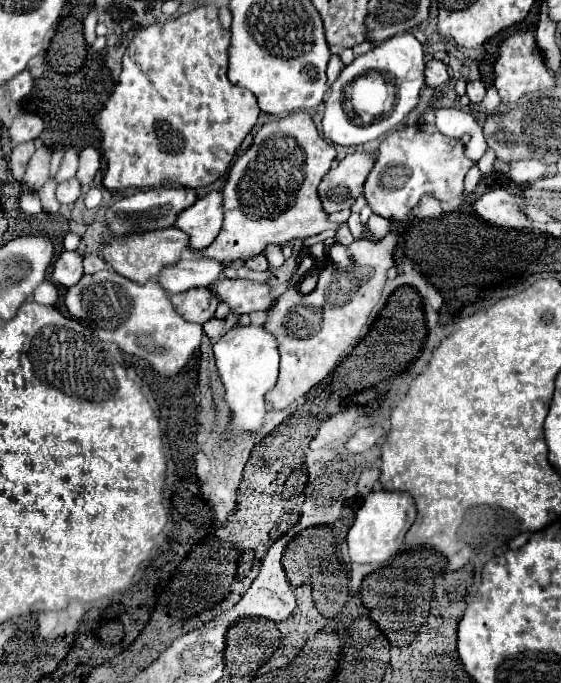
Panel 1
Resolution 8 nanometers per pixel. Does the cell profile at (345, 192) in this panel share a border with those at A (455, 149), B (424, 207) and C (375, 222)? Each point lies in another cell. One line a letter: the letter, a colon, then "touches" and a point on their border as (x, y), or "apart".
A: touches (369, 174)
B: apart
C: apart

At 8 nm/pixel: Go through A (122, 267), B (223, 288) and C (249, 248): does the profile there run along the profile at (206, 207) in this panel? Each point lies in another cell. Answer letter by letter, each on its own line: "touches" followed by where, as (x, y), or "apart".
A: touches (183, 233)
B: apart
C: touches (221, 224)

